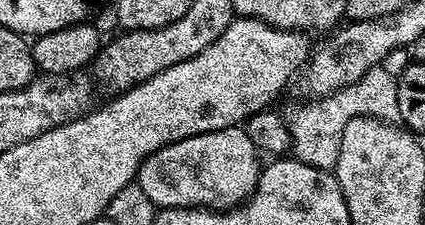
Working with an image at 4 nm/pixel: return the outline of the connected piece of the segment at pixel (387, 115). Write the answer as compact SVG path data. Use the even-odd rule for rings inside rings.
M384 65L372 66L355 84L342 90L332 90L312 100L305 100L302 106L288 111L287 123L291 132L291 154L298 162L311 164L320 170L332 171L339 158L339 144L343 128L356 118L378 118L381 122L401 122L399 116L399 92L397 79L385 71Z

